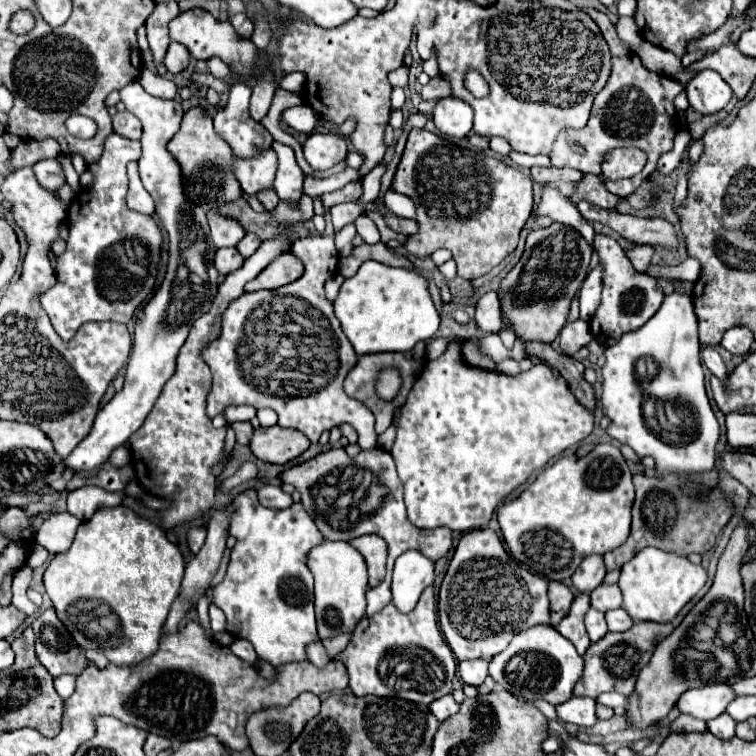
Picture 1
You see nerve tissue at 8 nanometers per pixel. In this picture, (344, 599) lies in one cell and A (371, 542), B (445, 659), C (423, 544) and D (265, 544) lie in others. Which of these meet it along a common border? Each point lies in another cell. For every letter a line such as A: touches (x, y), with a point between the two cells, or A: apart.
A: touches (364, 560)
B: touches (358, 623)
C: touches (366, 601)
D: touches (313, 588)

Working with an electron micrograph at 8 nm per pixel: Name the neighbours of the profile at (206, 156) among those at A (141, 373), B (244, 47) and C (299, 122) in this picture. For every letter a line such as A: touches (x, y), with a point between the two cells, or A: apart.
A: touches (180, 166)
B: apart
C: apart

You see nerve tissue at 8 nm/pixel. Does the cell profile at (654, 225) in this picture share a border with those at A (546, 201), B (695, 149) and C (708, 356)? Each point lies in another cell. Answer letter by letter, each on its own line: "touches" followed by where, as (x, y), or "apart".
A: touches (581, 214)
B: apart
C: apart

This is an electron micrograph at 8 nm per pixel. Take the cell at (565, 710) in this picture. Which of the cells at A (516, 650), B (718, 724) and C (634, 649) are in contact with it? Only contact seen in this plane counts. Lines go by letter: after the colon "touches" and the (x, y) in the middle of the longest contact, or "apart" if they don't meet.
A: touches (565, 701)
B: apart
C: touches (584, 696)

